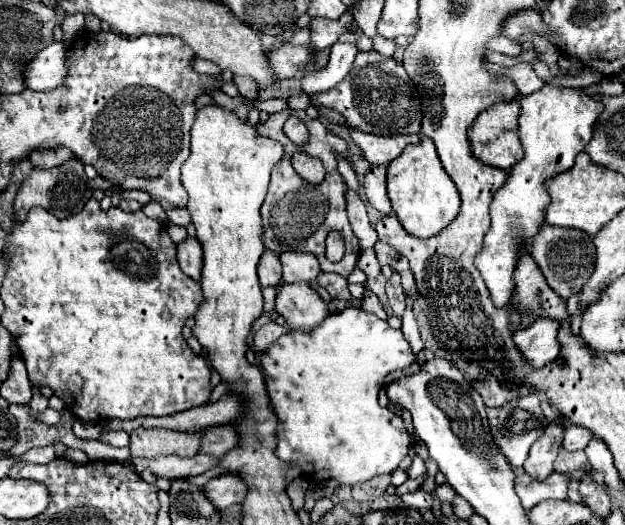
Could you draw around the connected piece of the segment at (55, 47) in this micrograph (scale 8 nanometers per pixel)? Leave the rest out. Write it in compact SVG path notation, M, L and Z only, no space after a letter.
M50 43L48 49L42 49L24 69L24 85L32 91L50 91L62 85L66 77L66 61L64 61L66 45Z

